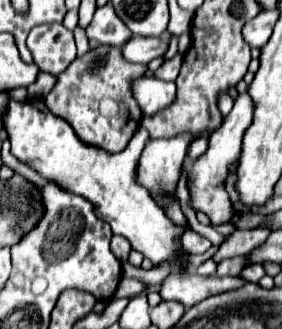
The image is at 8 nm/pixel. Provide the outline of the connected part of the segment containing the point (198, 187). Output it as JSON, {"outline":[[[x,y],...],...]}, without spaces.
{"outline":[[[248,92],[240,94],[238,100],[234,102],[232,112],[224,118],[222,126],[210,134],[210,144],[208,150],[194,162],[192,170],[190,170],[190,184],[188,184],[188,192],[190,192],[190,206],[192,210],[202,210],[204,214],[208,214],[208,218],[212,220],[212,224],[222,224],[226,220],[230,220],[234,216],[234,206],[230,202],[230,194],[226,194],[226,174],[230,170],[230,166],[238,160],[240,156],[240,142],[242,142],[242,134],[244,130],[250,126],[252,122],[252,110],[254,104],[248,96]]]}

